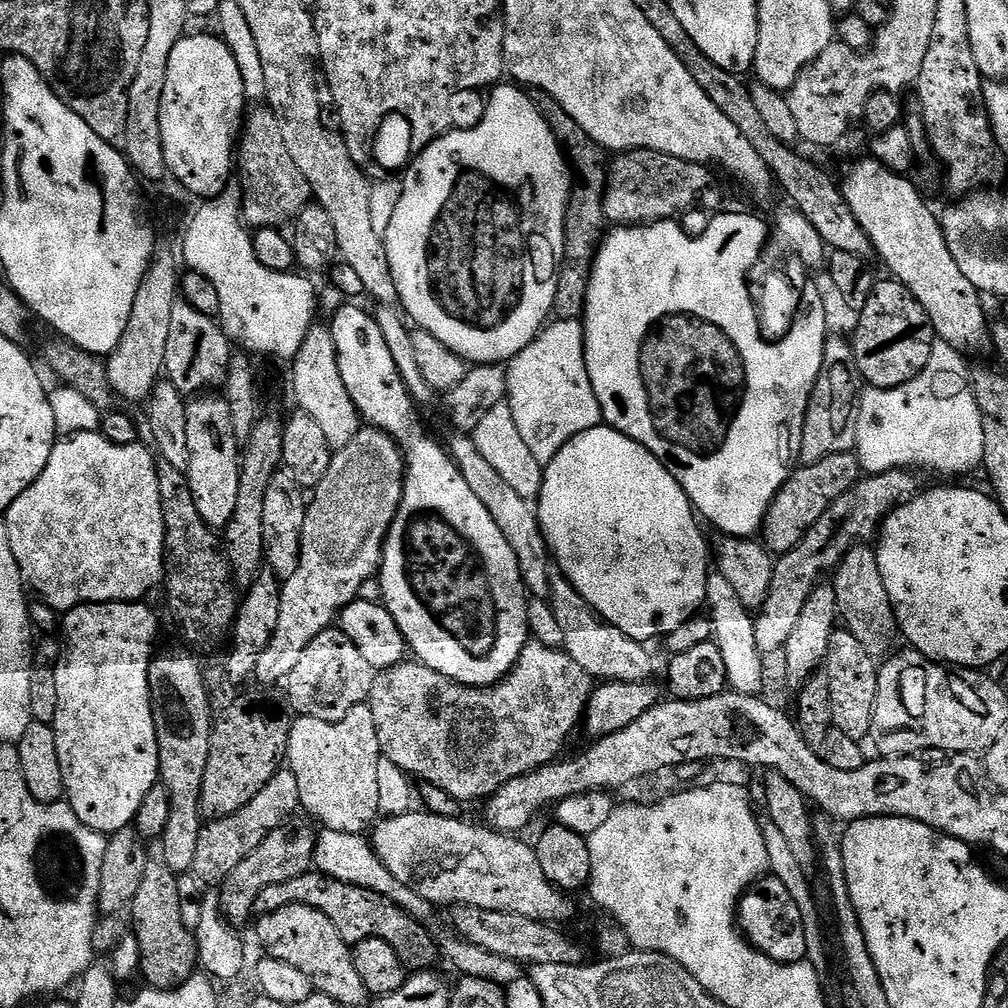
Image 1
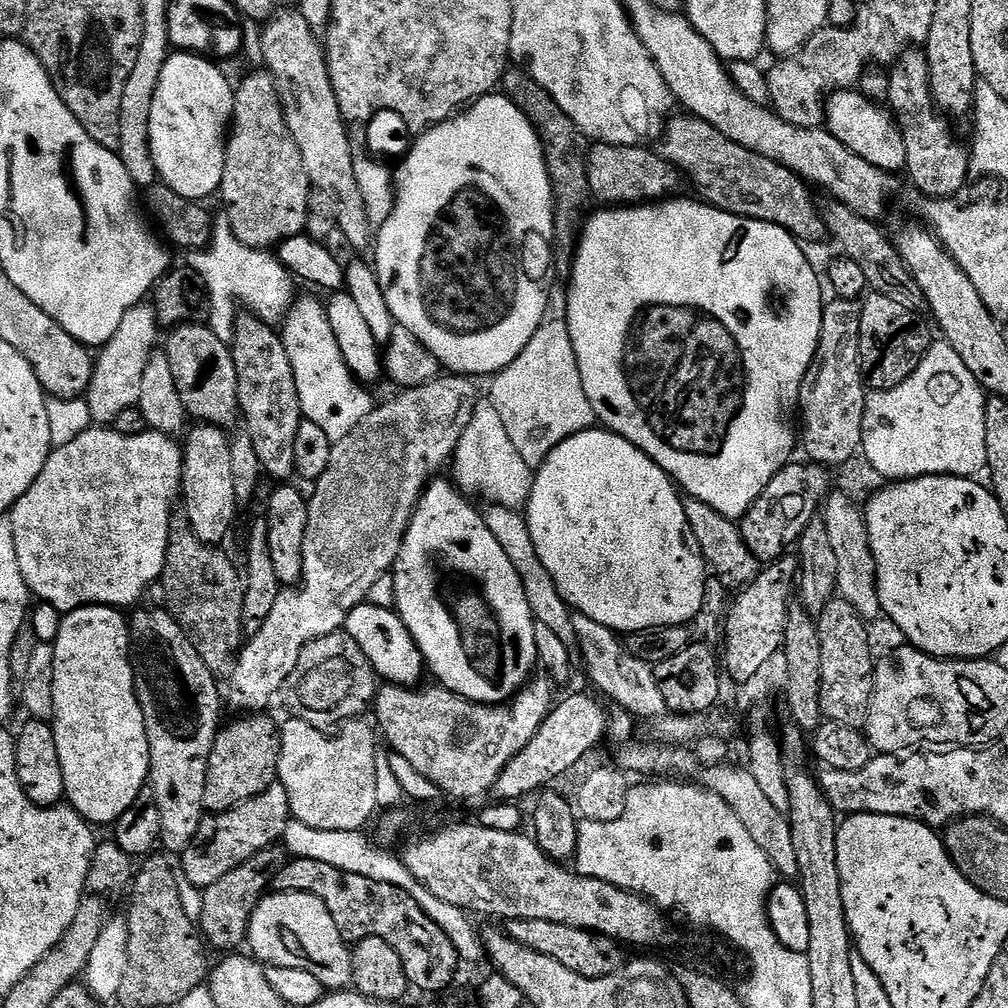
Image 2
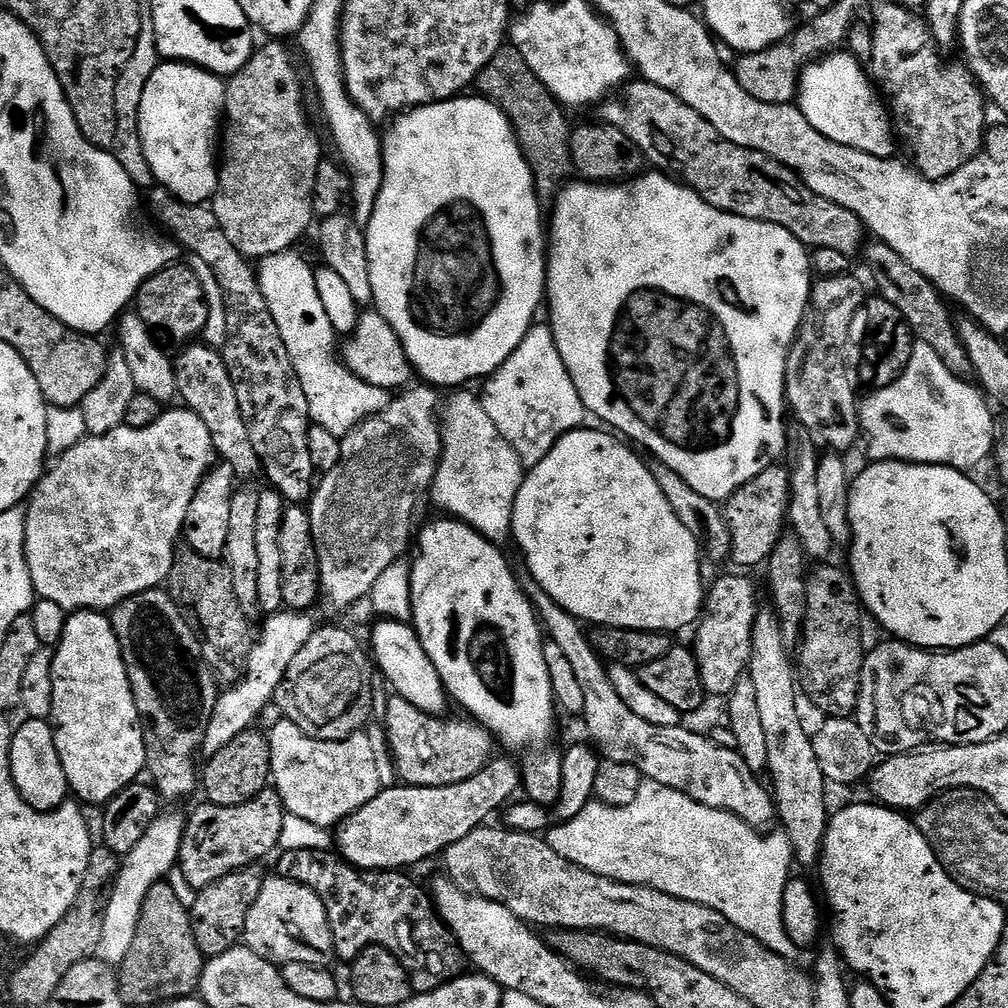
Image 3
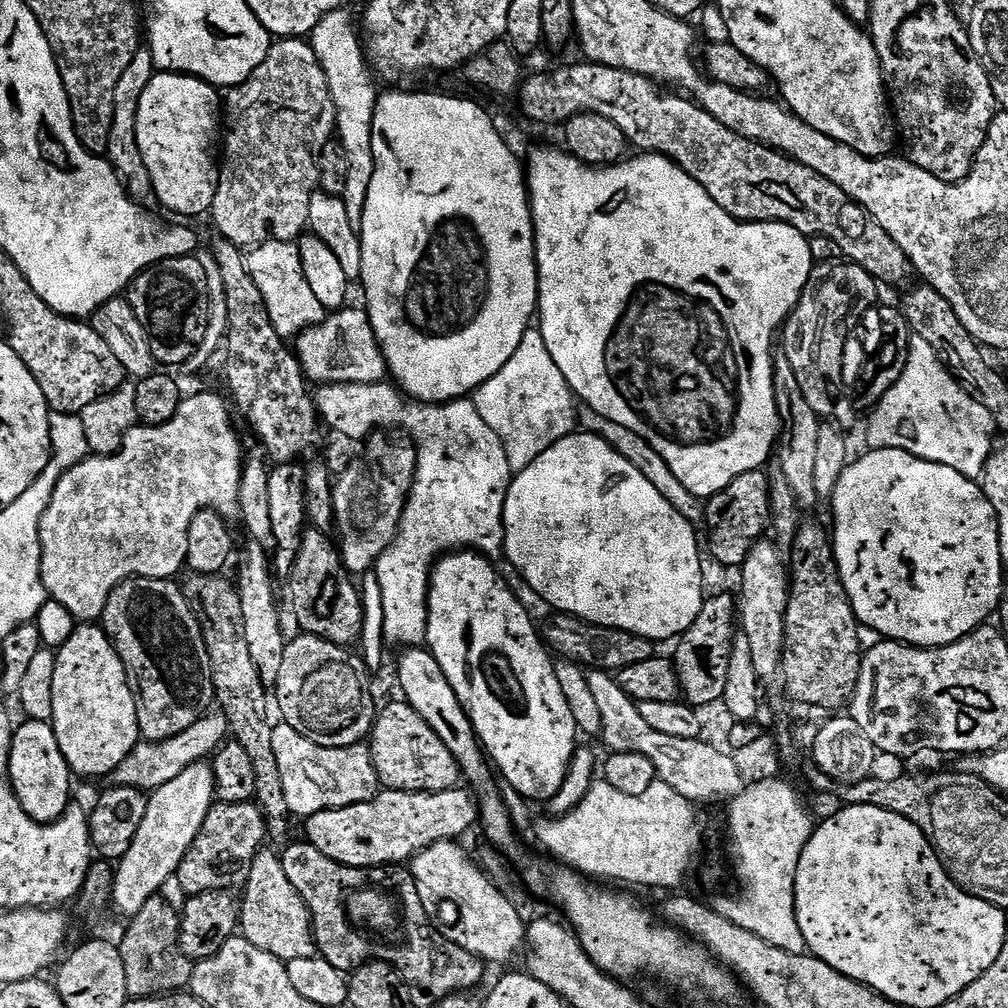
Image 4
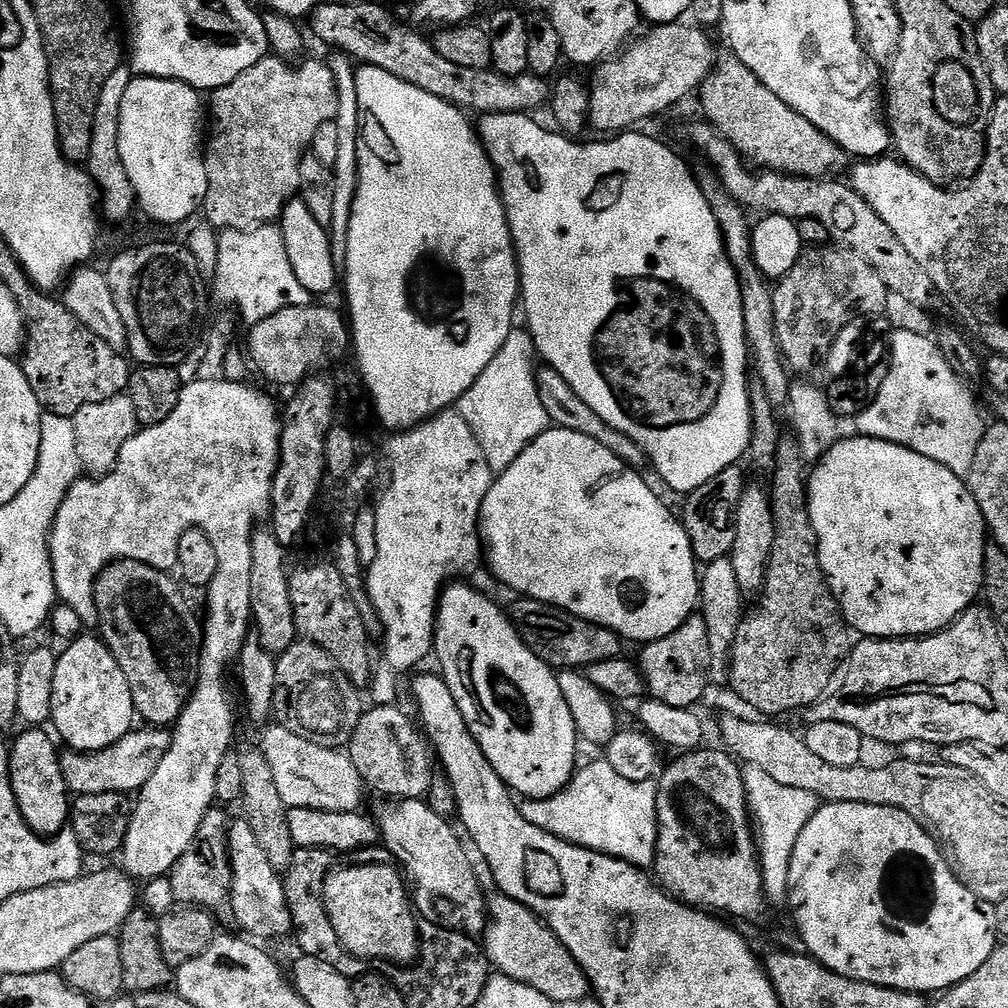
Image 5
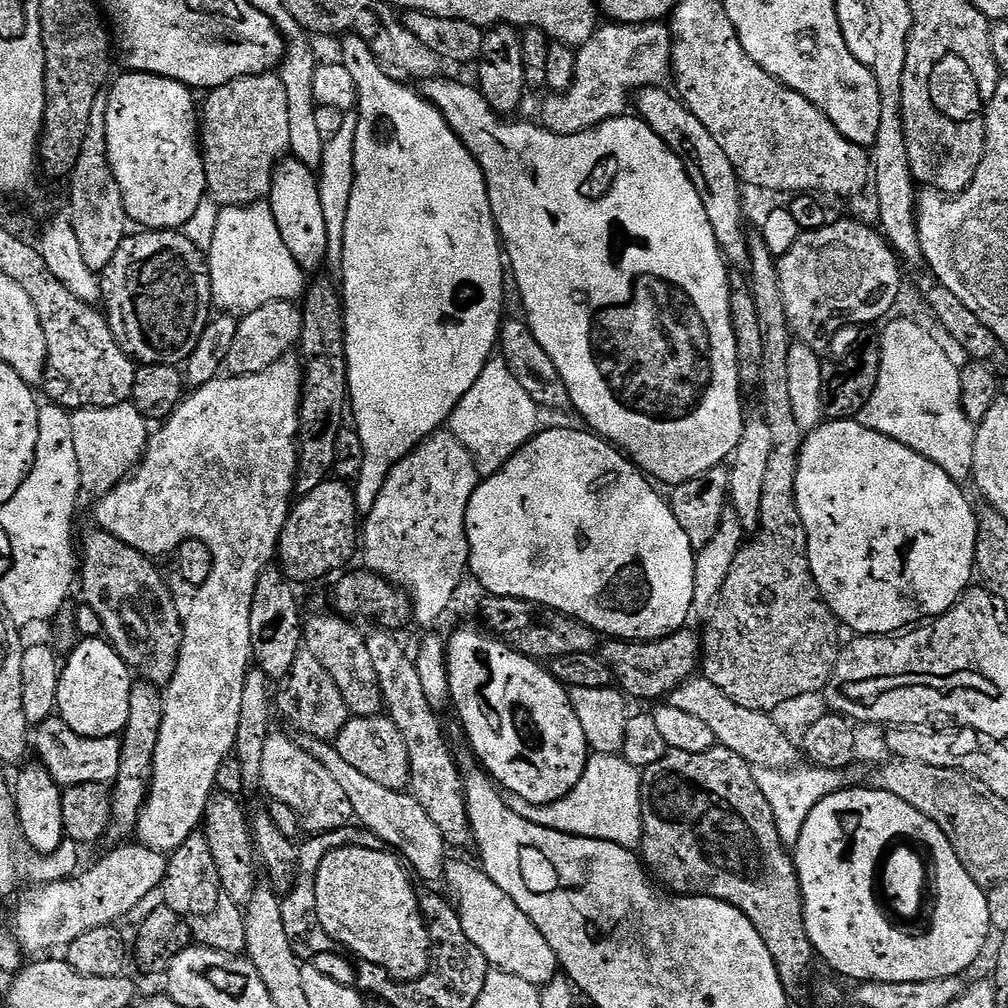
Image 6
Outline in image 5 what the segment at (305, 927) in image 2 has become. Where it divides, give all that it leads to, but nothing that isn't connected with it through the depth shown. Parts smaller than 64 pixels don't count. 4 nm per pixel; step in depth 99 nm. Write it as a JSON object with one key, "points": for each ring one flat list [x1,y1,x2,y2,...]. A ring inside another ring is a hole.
{"points":[[237,818,231,821,228,830,228,857,232,863,232,916,234,920,237,920,249,932,245,932,249,937,259,938,261,941,276,940,287,932,289,935,293,931,293,926,281,873,276,872,274,866,270,866,270,861,266,859,262,846,258,846,258,838,248,820]]}

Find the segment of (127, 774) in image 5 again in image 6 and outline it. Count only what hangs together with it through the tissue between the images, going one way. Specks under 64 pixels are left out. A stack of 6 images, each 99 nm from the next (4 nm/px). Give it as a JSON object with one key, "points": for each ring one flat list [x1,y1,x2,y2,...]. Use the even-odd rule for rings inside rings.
{"points":[[59,718,43,720,34,728,34,752,37,752,39,763,50,770,50,774,56,779,57,784,67,786,69,784,102,784,111,785,115,781,120,765,120,740,116,736,79,736,66,722]]}

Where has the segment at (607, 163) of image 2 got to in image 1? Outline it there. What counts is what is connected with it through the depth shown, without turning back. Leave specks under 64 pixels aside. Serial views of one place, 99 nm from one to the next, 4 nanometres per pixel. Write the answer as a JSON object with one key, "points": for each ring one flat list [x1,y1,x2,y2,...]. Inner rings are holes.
{"points":[[636,148,633,152,619,153,613,160,616,161,607,165,607,183,604,186,604,219,612,226,652,224,655,220,679,217,679,212,686,211,712,184,712,176,708,173,711,171,705,165,686,162,658,150]]}

